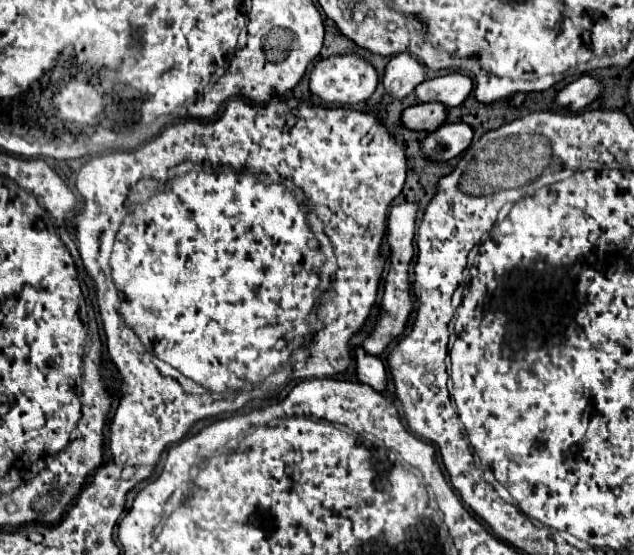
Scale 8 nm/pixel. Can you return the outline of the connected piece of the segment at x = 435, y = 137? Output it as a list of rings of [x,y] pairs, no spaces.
[[[446,123],[444,127],[428,133],[422,151],[432,161],[448,161],[466,151],[472,143],[474,129],[468,123]]]

